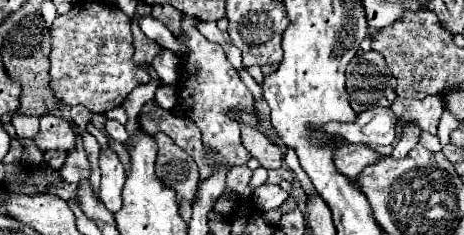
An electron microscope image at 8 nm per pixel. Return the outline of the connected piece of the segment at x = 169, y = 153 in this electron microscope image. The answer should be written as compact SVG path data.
M164 133L152 135L158 145L158 157L156 157L156 175L158 179L176 191L176 199L180 201L192 201L196 195L198 185L198 165L194 165L194 159L180 149L170 137Z

